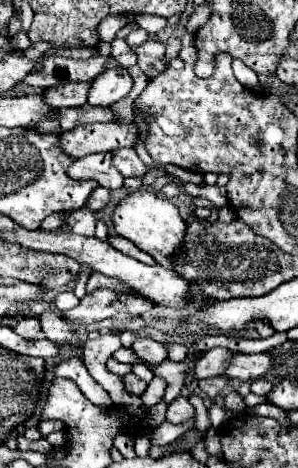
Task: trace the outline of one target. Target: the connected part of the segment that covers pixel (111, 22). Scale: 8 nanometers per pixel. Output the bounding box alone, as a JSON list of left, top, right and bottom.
[98,16,126,42]

